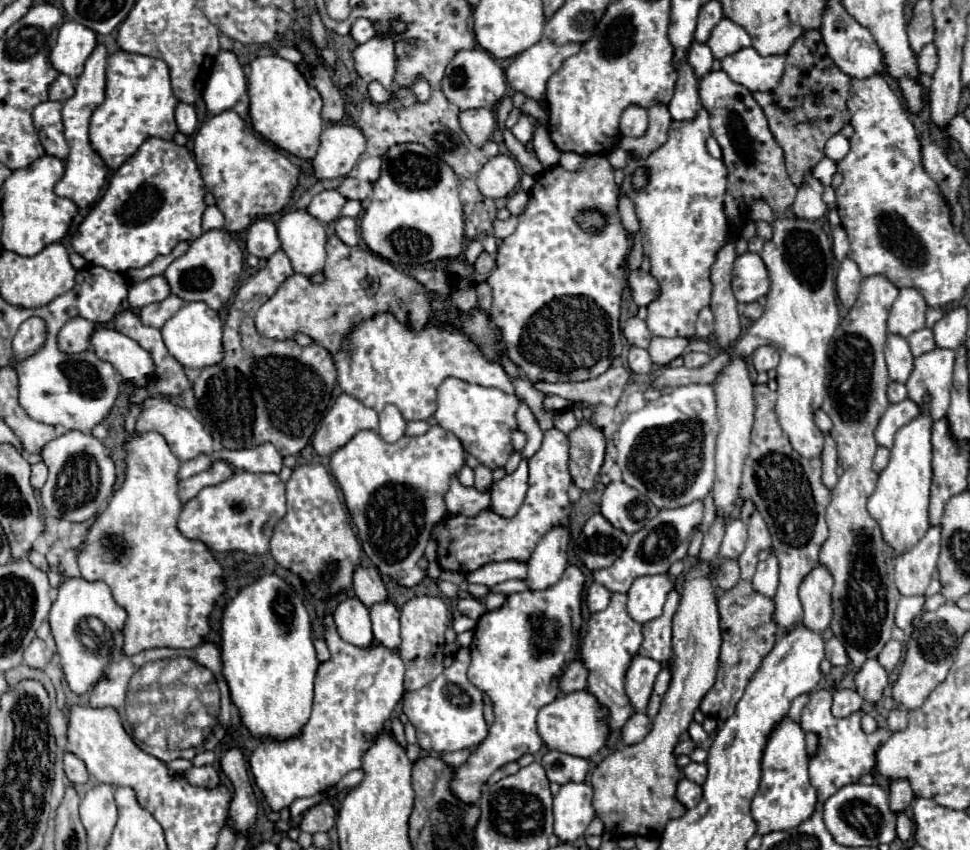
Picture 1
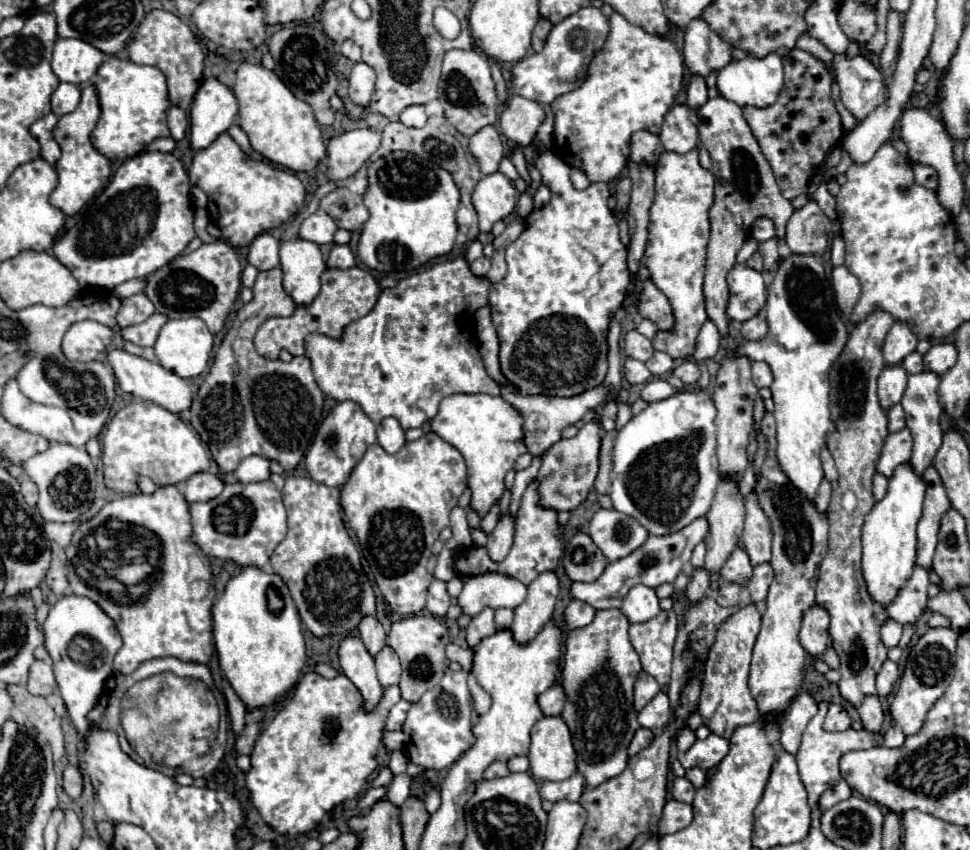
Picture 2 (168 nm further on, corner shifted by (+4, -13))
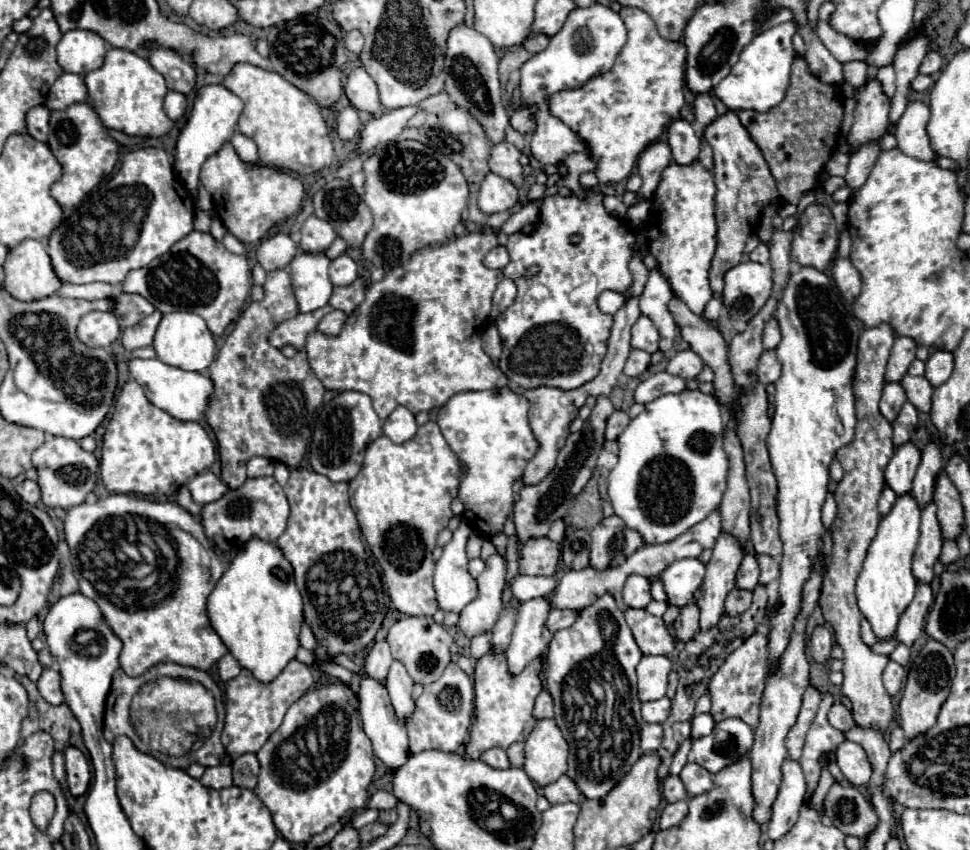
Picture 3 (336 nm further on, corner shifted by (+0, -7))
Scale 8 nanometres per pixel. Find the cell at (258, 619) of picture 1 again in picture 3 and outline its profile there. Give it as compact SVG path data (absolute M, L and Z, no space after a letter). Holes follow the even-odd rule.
M249 540L249 544L245 544L245 548L235 556L229 570L221 576L207 600L207 614L213 630L219 634L233 658L263 684L273 682L289 664L289 660L295 658L301 646L299 630L303 624L303 602L293 580L293 568L277 546L263 540Z

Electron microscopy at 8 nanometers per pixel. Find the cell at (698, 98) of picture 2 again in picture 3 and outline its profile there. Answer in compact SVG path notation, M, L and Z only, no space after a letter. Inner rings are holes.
M709 92L697 94L697 98L693 102L693 108L695 108L695 120L705 124L705 126L717 118L717 110L715 110L715 104L713 104Z

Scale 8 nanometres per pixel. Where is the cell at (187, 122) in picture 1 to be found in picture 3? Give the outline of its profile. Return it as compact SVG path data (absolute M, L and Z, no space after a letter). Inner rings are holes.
M169 92L169 94L165 96L165 114L167 114L173 122L177 122L177 120L183 118L185 108L187 108L187 100L185 100L183 94L179 94L179 92Z

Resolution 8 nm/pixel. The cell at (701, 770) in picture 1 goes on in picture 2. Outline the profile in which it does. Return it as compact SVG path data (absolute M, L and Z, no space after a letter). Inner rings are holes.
M675 778L673 786L671 786L671 796L673 796L673 800L691 804L695 798L695 788L687 778Z

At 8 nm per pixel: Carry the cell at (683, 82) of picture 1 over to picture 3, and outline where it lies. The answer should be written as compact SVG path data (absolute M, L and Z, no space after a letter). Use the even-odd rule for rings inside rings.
M677 118L667 126L667 142L677 164L689 164L697 160L701 138L695 134L691 122Z

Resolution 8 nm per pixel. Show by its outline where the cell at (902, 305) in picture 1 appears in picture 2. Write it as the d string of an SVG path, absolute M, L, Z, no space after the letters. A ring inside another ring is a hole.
M895 322L885 338L885 352L883 352L885 364L887 366L901 364L905 356L915 352L915 348L917 348L917 338L909 330L909 326L905 322Z

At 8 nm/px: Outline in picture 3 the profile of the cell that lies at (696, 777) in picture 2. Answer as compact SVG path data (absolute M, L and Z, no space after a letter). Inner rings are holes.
M687 764L679 776L681 776L685 788L689 788L691 798L705 794L705 792L709 792L709 788L713 788L713 774L707 772L699 764Z

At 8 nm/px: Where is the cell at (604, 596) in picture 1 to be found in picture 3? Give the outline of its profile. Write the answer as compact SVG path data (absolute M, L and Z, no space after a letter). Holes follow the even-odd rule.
M551 610L549 618L547 618L547 628L551 632L557 632L557 630L563 630L563 628L569 628L577 622L579 618L579 610Z

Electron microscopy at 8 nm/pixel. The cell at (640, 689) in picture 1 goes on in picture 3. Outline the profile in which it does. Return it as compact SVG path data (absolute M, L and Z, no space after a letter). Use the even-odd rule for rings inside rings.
M643 656L641 658L637 666L641 702L659 700L665 696L669 670L671 670L671 660L667 656Z

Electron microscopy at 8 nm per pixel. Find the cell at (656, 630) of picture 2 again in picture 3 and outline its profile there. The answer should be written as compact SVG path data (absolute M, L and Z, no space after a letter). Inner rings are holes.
M629 608L625 612L625 620L645 656L669 656L673 652L675 638L671 636L671 628L663 622L663 618L657 618L647 610Z

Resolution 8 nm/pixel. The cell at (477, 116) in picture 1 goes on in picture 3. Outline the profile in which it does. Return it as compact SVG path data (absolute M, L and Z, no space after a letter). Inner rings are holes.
M499 142L491 146L491 156L489 156L489 168L491 172L509 178L513 184L521 186L523 184L523 168L519 164L521 152L509 144L509 142Z

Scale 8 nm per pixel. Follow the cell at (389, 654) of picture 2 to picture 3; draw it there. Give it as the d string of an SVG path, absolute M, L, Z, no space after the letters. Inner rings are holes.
M393 660L389 674L387 674L387 692L391 696L393 708L401 720L407 720L413 712L415 702L411 700L411 690L413 690L413 680L405 672L405 666L399 660Z

